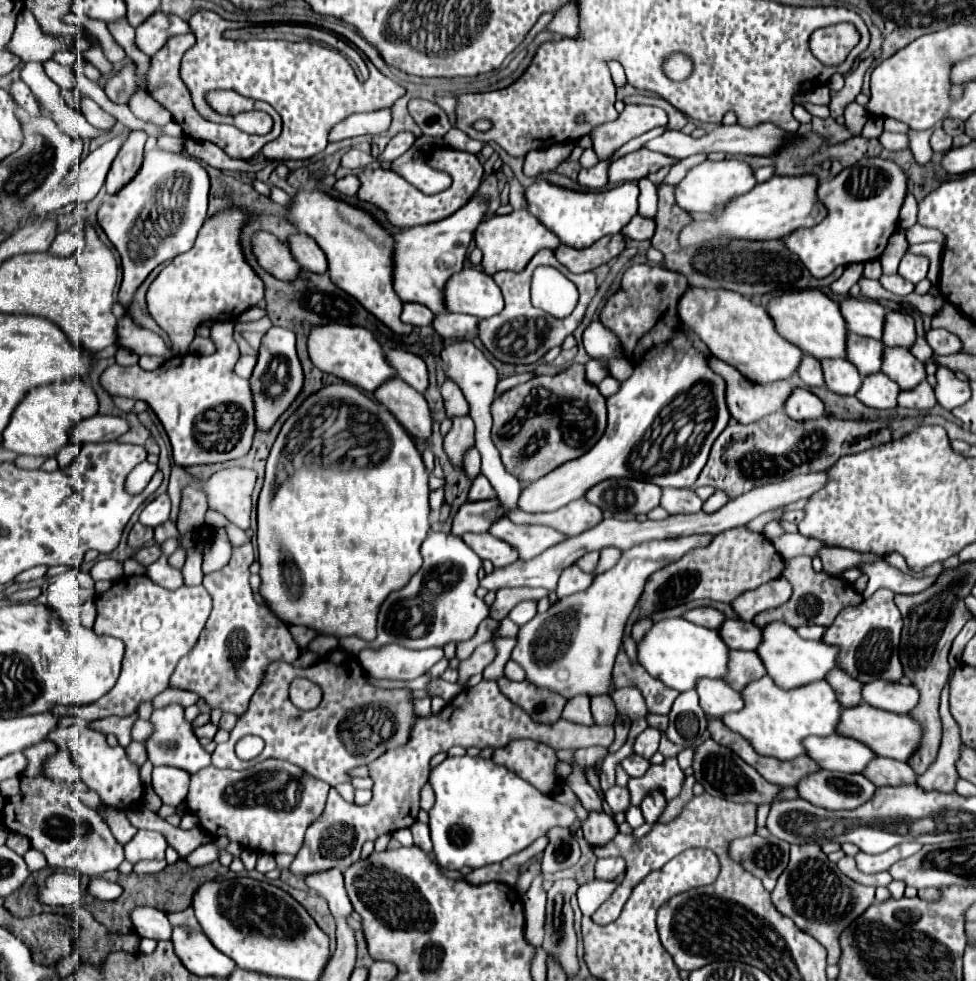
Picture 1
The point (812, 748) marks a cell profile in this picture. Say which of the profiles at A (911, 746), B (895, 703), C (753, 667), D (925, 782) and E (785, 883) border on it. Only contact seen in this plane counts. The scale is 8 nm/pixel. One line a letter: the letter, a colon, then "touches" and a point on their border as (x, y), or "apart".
A: touches (859, 740)
B: apart
C: apart
D: apart
E: apart

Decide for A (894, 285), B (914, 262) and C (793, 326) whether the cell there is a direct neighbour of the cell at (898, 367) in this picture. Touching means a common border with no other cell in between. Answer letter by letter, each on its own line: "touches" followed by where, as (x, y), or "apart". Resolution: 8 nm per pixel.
A: apart
B: apart
C: apart

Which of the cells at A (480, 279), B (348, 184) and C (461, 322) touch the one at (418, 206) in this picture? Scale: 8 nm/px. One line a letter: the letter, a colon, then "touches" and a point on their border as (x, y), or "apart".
A: apart
B: touches (360, 184)
C: apart

